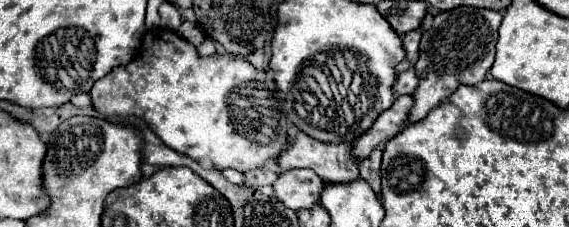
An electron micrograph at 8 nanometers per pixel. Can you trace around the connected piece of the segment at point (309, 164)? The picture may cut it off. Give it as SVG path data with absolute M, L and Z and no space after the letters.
M303 132L287 144L277 164L283 170L311 168L331 184L347 184L359 178L359 158L355 158L351 144L323 144Z

